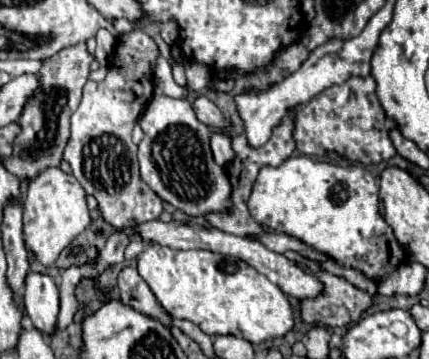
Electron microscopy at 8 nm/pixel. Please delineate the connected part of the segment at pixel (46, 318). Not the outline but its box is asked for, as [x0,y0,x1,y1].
[25,273,59,335]

